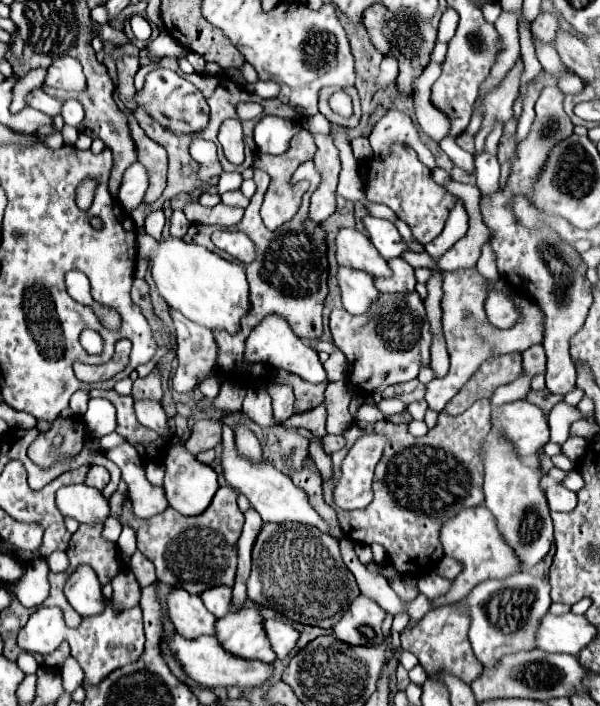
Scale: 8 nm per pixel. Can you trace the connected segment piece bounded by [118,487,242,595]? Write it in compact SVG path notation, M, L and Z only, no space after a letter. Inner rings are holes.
M220 487L210 507L196 517L184 517L168 507L156 517L138 519L132 511L132 503L124 501L118 521L134 529L138 549L156 565L158 581L170 587L182 587L192 595L200 595L202 591L216 585L234 583L236 541L242 531L242 513L236 505L236 491L232 487Z

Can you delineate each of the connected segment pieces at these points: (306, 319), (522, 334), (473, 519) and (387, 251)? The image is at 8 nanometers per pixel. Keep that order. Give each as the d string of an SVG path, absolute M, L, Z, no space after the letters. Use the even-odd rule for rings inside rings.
M312 161L302 163L296 169L296 173L292 175L290 183L294 185L302 179L306 179L310 183L310 189L302 197L302 207L300 207L298 215L294 215L292 221L284 223L276 231L270 231L264 227L264 223L260 219L260 207L262 207L262 199L270 185L270 175L266 175L264 171L254 173L254 181L256 181L258 189L256 189L254 197L250 199L250 205L246 207L244 219L236 227L238 231L244 231L246 235L250 235L250 239L258 247L258 261L246 265L252 309L250 309L250 315L246 315L246 319L242 321L242 331L238 335L226 335L226 331L214 333L214 339L220 347L218 369L222 373L238 371L238 367L242 365L242 359L244 359L244 341L248 339L248 333L270 313L278 313L278 315L286 317L286 321L290 323L290 327L294 329L294 333L300 339L316 341L324 335L322 309L324 309L324 299L328 297L328 259L326 259L326 231L320 223L312 221L308 217L310 195L320 185L320 175L318 175L318 171L314 171ZM274 249L276 249L276 259L274 259ZM274 263L276 263L276 271L274 271Z
M476 267L472 269L456 269L456 271L442 271L442 325L444 325L444 335L448 343L448 353L450 353L450 371L444 379L430 381L426 385L426 401L428 407L434 411L442 411L446 401L452 399L462 385L478 371L478 367L498 355L504 353L522 353L528 347L542 343L544 337L544 313L538 306L524 297L515 297L514 303L520 309L520 321L502 331L490 325L484 313L484 301L486 301L486 283L484 277L478 273Z
M470 507L466 511L460 511L458 515L454 515L454 519L448 519L442 525L442 533L440 533L440 541L444 545L444 553L456 561L462 563L462 573L454 579L452 587L448 589L446 595L440 595L436 599L430 599L432 607L440 607L440 605L450 605L456 603L460 599L464 599L478 583L488 581L488 579L506 579L514 573L520 571L518 563L518 555L514 553L512 547L506 545L504 537L500 535L498 527L496 527L496 519L494 515L484 507Z
M366 215L364 225L366 225L366 231L368 231L374 247L380 251L380 255L386 261L394 259L394 257L402 257L406 251L414 251L414 253L424 251L424 245L420 245L418 241L404 241L402 235L398 233L398 229L394 227L394 223L390 223L386 219L376 219L372 215Z

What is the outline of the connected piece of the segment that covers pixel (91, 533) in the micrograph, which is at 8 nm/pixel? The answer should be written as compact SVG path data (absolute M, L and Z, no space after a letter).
M80 525L78 531L72 535L66 553L70 557L70 569L90 565L96 571L100 583L106 585L122 571L122 565L118 563L120 553L116 543L106 541L100 533L102 525Z

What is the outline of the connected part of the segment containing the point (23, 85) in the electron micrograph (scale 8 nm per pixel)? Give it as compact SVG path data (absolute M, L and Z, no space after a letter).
M36 67L36 69L30 69L12 89L12 105L10 105L10 113L18 113L20 109L26 107L26 93L32 91L34 87L40 87L40 83L44 81L46 77L46 67Z

